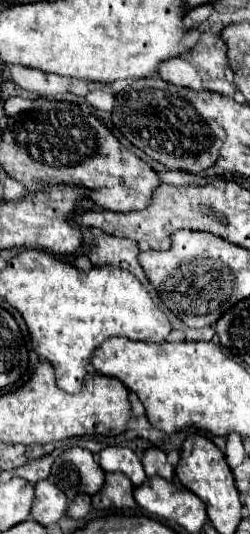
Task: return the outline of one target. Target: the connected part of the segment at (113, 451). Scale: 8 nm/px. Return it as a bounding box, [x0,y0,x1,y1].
[100,446,146,486]

